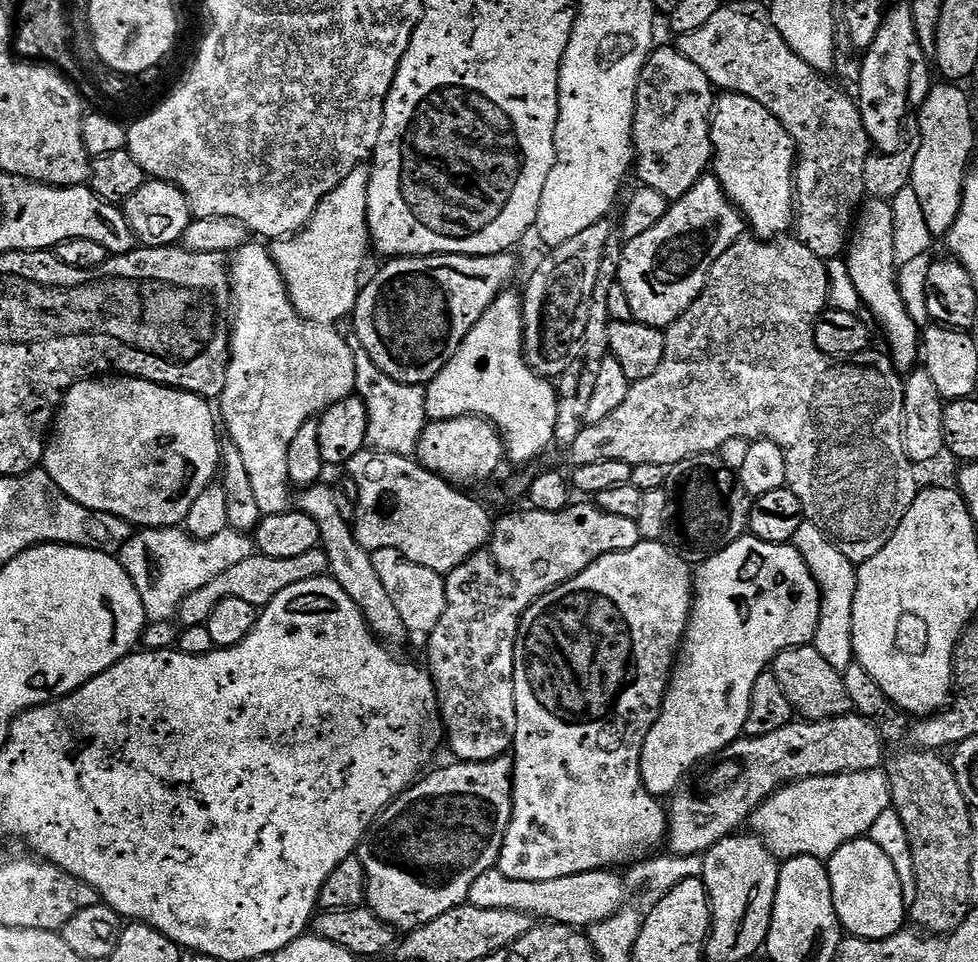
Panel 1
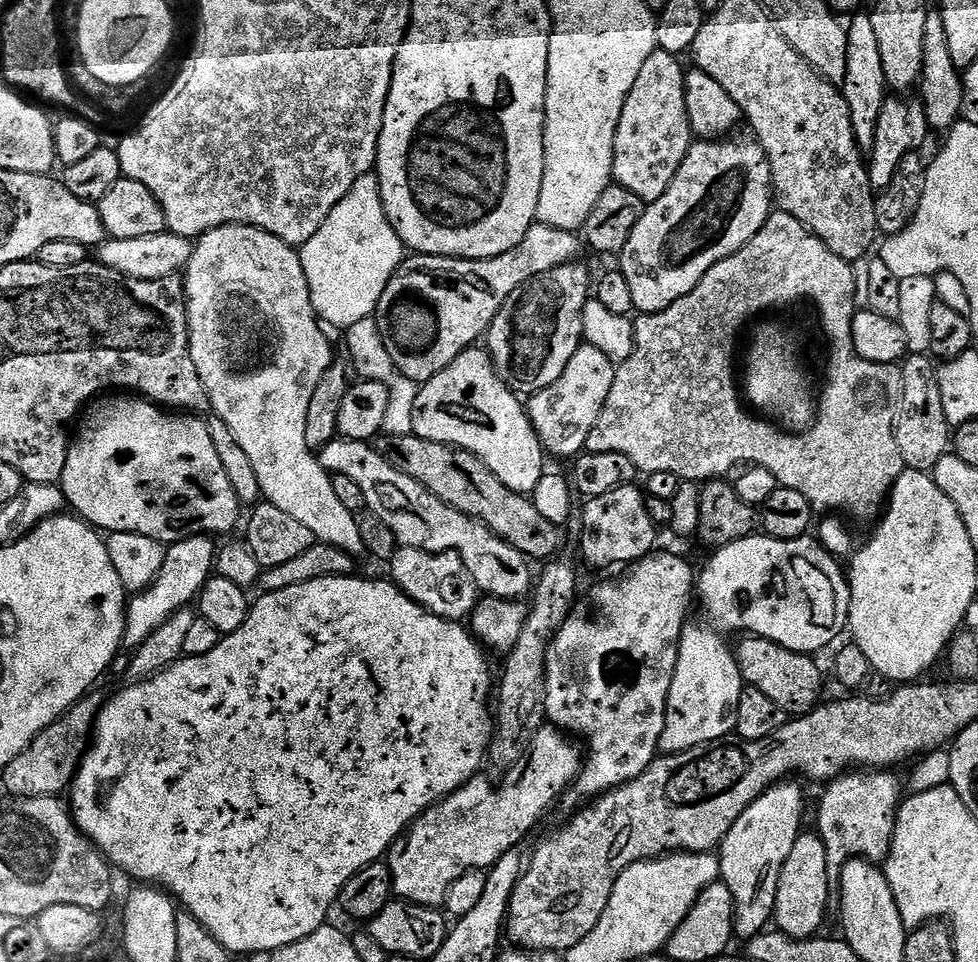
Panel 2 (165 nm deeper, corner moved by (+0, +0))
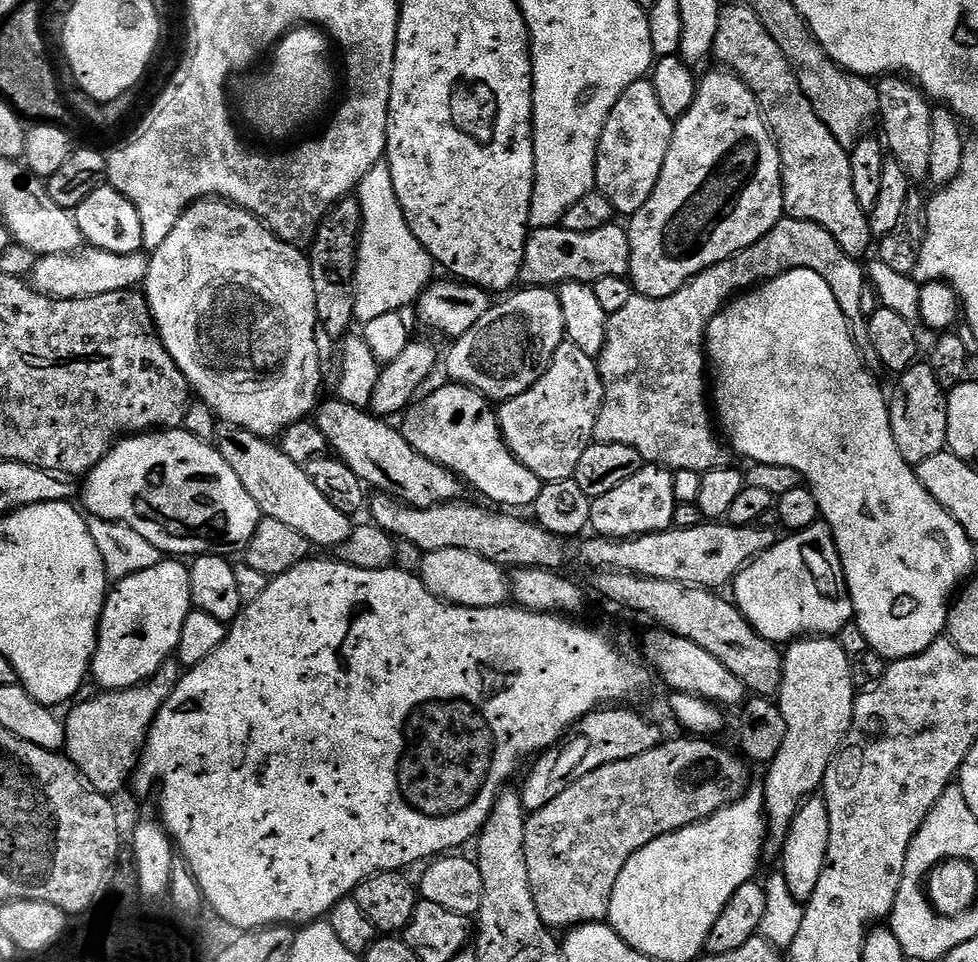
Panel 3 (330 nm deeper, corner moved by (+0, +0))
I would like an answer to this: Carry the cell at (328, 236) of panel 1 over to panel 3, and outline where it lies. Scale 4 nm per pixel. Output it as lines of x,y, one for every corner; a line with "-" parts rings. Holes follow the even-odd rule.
386,162
378,163
366,178
362,178
358,189
358,199
361,206
363,224
359,234
359,248
357,250
356,268
356,315
355,319
361,325
368,324
372,319
382,314
400,312
404,307
415,305
421,292
433,283
432,268
434,261
410,230
404,217
402,206
398,202
398,194
394,194
394,178
390,174
390,165

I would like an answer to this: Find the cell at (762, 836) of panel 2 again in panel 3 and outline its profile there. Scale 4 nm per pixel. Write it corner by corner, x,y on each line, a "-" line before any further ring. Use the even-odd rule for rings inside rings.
813,636
797,638
783,649
784,673
778,693
778,703
782,710
782,718
786,718
786,739
782,741
782,750
767,765
762,783
764,794
764,814
768,826
766,837
766,852
772,858
779,857
784,851
784,843
788,837
790,826
794,822
794,814
804,805
806,800
817,795
824,783
824,775
840,748
844,735
852,725
852,715
858,695
858,687
852,681
852,666
854,660
849,657
836,638

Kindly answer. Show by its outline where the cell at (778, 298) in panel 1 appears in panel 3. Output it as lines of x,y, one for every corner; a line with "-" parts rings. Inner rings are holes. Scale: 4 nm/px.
785,218
778,221
765,236
758,238
754,246
710,266
704,272
699,272
693,280
683,284
674,294
666,298
632,295
630,303
623,310
618,310
618,314
608,318
606,346
598,357
604,401
596,419
595,439
601,444
634,446
634,450
642,454
644,461
669,470
698,470
703,474
712,468
725,467
729,463
729,453
714,427
710,396
706,391
708,323
737,294
743,294
766,280
773,280
775,276
780,276
784,272
809,268
814,270
814,274
822,274
822,278
826,278
826,286
834,290
834,298
838,298
838,306
842,306
842,314
848,316
848,323
852,325
852,337
857,344
868,346
870,345
868,317
862,312
866,272
862,264
860,268
860,264
861,261
857,257
845,254
842,246
838,246
836,239
826,230
822,230
822,226
814,222

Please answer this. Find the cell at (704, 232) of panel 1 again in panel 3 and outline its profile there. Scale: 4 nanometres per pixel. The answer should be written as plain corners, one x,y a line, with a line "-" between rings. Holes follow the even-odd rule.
719,70
712,72
708,77
699,81
696,90
696,101
693,102
690,110
675,121
672,130
672,141
670,150
666,153
666,163
662,166
662,174
658,174
658,186
654,186
654,194
627,221
626,231
630,238
630,270
628,276
632,281
633,289
641,296
650,298
666,298
674,294
683,285
693,280
699,272
704,272
710,266
754,246
758,238
762,238
778,221
785,219
784,211
784,179
782,178
782,166
780,165
780,152
776,148
776,141
772,138
772,133
768,131
768,124
764,121
764,115
760,112
760,102
756,95
742,82
740,77
733,72

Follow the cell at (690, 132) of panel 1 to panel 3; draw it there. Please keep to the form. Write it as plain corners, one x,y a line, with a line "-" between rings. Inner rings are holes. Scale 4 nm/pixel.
645,78
626,86
626,94
614,102
614,110
610,110
610,118
606,118
606,126
602,126
602,138
598,142
596,155
595,191
610,198
613,213
631,218
654,194
654,186
658,186
658,174
662,174
662,166
666,163
666,153
670,150
674,121
662,110
658,102
658,94
654,94
651,79

